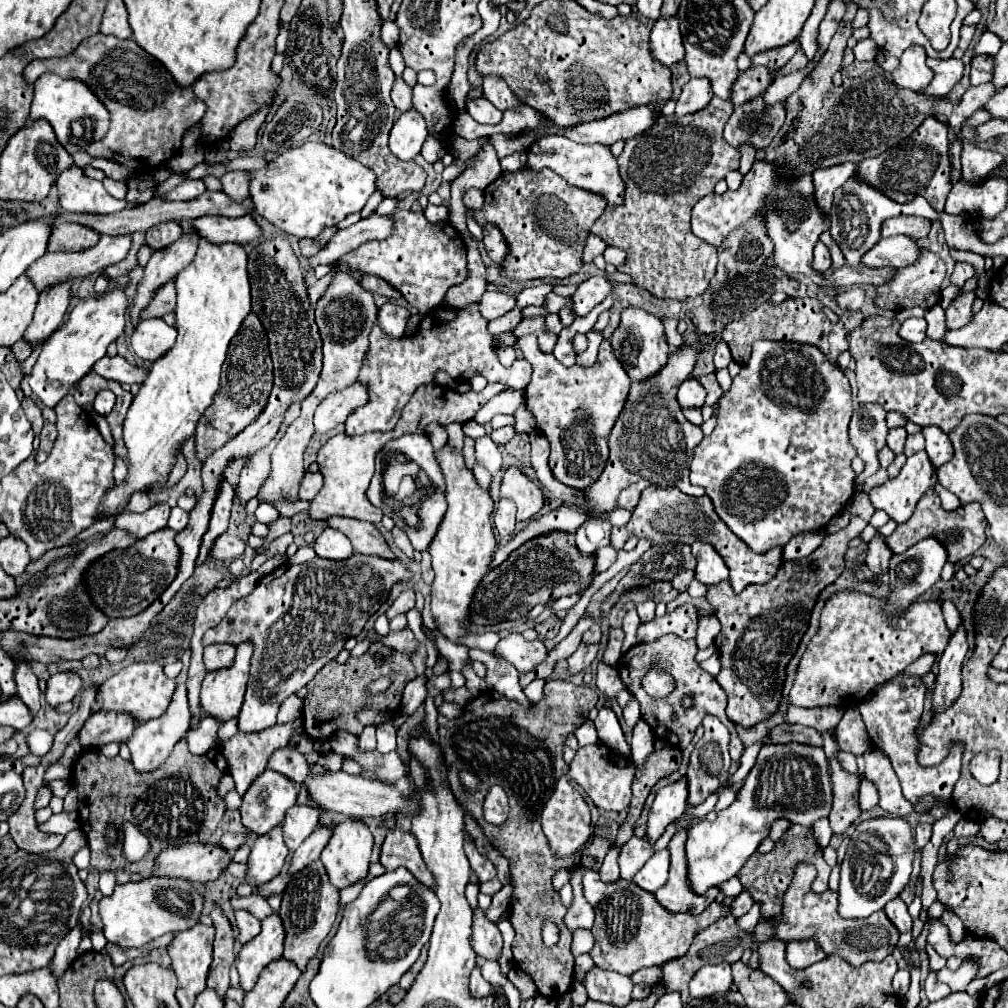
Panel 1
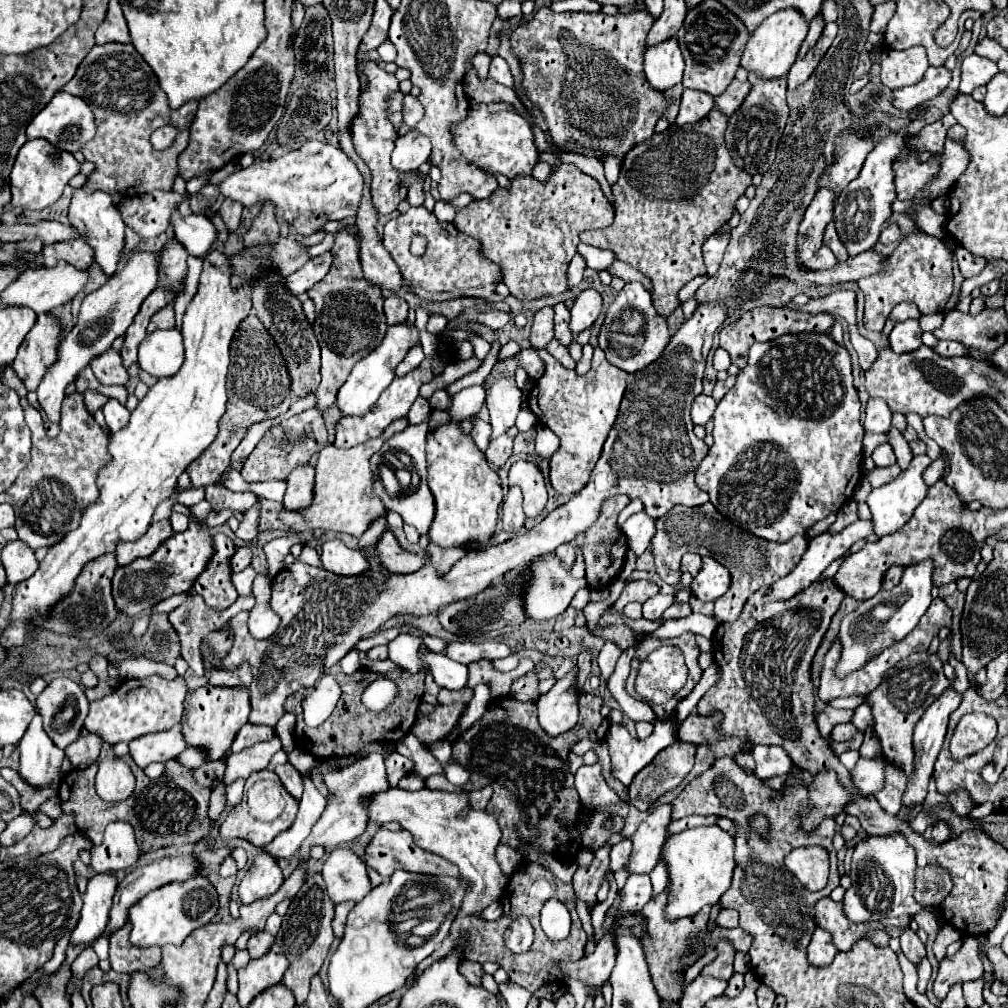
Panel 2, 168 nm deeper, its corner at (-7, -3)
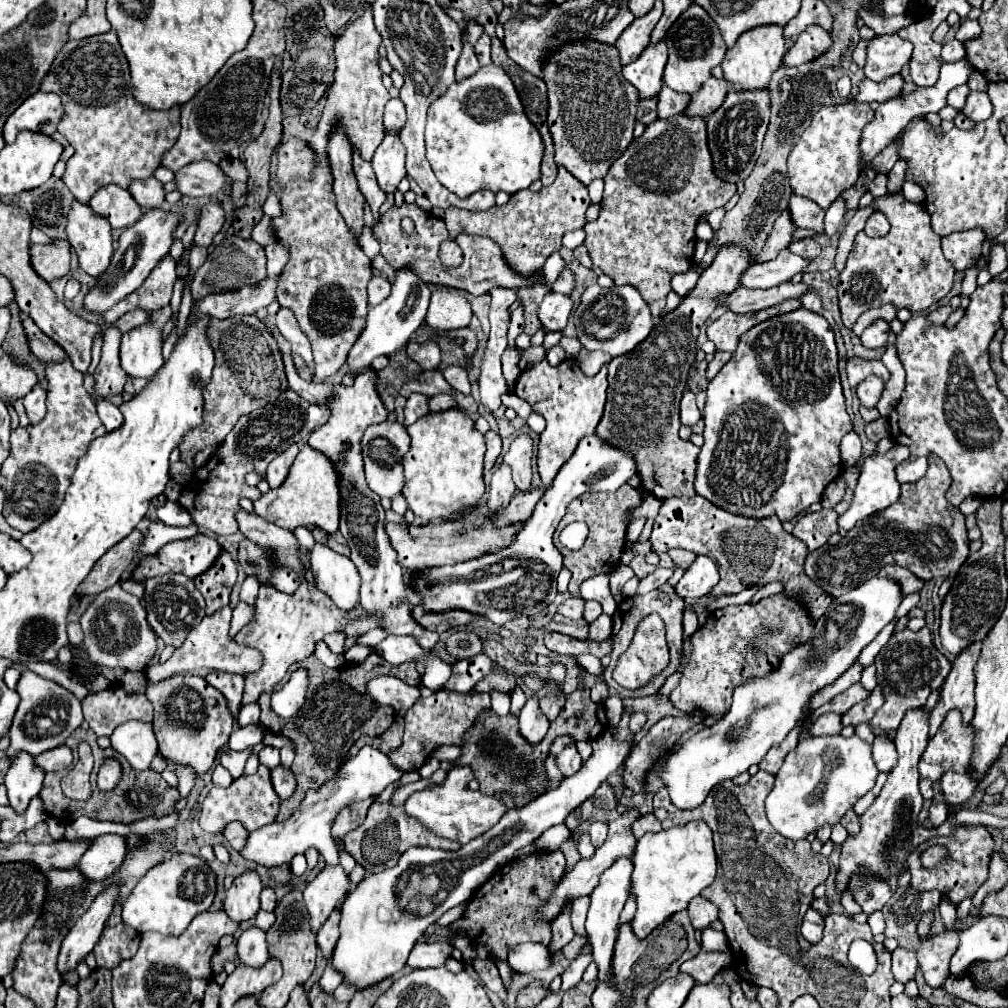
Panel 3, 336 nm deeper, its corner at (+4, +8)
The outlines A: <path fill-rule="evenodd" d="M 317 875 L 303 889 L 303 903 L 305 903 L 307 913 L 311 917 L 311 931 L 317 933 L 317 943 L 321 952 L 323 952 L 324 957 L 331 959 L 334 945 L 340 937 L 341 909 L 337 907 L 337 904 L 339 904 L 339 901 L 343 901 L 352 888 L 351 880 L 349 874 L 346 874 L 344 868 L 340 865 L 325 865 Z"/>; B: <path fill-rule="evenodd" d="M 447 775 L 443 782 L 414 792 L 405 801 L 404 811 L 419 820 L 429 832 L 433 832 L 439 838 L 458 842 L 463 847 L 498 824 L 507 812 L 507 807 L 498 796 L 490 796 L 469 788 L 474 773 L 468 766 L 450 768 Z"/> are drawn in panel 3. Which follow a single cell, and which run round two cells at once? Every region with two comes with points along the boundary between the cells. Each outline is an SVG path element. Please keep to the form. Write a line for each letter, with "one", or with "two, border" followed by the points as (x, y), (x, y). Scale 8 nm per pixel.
A: two, border (337, 907), (325, 918), (317, 932)
B: one

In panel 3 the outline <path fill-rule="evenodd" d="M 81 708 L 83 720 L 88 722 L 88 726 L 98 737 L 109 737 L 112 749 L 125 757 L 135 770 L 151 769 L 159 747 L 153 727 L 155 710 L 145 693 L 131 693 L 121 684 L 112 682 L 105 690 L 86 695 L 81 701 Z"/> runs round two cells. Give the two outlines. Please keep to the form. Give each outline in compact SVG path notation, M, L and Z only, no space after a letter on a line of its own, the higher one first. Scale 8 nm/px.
M113 682L105 690L86 695L81 708L83 720L98 737L109 737L116 727L128 721L153 723L155 712L145 693L131 693Z
M128 721L116 727L109 739L112 749L125 757L135 770L151 769L151 762L159 751L153 723Z

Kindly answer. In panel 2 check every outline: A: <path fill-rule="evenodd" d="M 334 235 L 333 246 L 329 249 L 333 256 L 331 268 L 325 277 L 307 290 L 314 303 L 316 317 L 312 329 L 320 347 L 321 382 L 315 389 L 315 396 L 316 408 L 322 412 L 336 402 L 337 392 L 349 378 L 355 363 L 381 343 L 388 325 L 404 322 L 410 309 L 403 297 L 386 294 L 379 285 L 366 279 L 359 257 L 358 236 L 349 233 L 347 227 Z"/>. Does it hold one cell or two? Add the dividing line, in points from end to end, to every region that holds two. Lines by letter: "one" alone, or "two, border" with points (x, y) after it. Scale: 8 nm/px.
A: two, border (385, 293), (383, 296), (383, 311), (388, 324)

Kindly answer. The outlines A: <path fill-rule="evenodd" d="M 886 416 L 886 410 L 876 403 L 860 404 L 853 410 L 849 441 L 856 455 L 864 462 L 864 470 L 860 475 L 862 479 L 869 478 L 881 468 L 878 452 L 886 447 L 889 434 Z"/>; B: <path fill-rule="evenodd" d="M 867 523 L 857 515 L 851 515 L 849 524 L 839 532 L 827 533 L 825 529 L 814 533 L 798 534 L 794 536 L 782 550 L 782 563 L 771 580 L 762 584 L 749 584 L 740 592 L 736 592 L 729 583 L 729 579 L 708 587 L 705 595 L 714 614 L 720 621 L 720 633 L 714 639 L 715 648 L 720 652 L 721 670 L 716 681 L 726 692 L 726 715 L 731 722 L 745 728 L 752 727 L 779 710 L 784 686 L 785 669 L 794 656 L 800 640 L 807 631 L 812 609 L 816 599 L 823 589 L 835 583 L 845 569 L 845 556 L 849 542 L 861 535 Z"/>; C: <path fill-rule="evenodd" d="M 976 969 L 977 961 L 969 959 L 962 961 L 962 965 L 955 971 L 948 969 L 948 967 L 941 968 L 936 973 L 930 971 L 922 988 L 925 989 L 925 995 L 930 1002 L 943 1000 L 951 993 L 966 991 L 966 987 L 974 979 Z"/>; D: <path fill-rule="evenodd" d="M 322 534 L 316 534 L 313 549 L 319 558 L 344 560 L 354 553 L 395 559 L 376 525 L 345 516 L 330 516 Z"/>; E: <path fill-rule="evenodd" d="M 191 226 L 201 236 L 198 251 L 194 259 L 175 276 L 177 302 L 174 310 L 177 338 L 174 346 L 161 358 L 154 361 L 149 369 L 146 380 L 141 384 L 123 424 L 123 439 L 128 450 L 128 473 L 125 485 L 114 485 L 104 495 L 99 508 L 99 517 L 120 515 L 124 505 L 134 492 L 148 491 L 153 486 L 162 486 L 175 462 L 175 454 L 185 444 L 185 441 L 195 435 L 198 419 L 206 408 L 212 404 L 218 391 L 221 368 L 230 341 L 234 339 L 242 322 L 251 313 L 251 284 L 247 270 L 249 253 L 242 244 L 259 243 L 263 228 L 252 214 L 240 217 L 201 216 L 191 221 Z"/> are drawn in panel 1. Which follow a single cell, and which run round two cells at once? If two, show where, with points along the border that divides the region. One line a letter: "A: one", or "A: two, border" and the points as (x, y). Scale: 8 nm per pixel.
A: one
B: two, border (827, 533), (821, 543), (806, 557), (782, 562)
C: two, border (936, 973), (935, 978), (938, 981), (944, 982), (951, 992)
D: two, border (327, 527), (333, 527), (341, 531), (349, 539), (354, 552)
E: two, border (201, 237), (205, 237), (213, 243), (236, 242), (241, 244)

